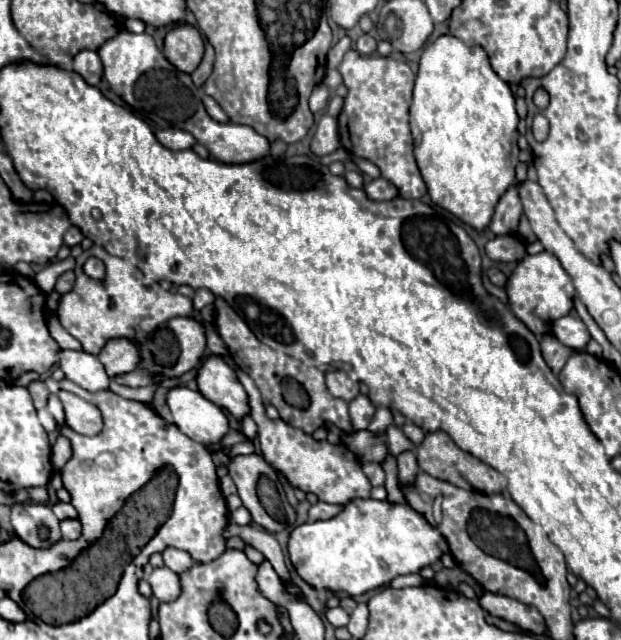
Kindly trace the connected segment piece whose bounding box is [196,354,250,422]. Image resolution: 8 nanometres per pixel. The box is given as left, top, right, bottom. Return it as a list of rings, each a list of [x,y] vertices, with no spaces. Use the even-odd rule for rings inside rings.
[[[206,356],[202,360],[202,368],[198,370],[198,390],[220,408],[226,408],[238,422],[250,412],[248,394],[240,384],[236,372],[220,358]]]

